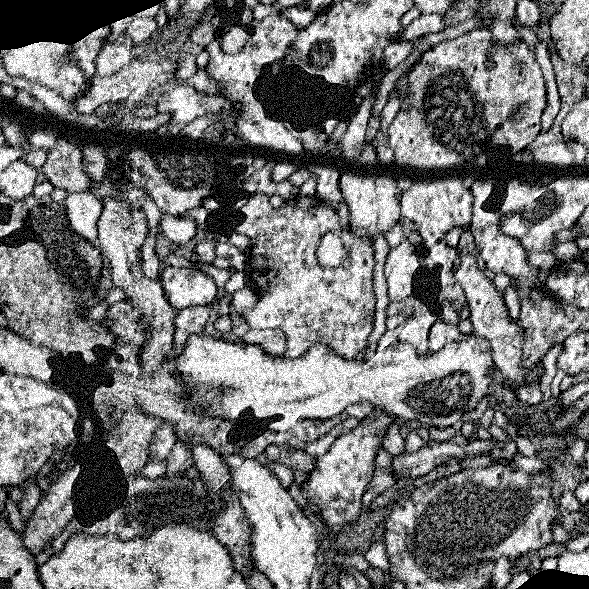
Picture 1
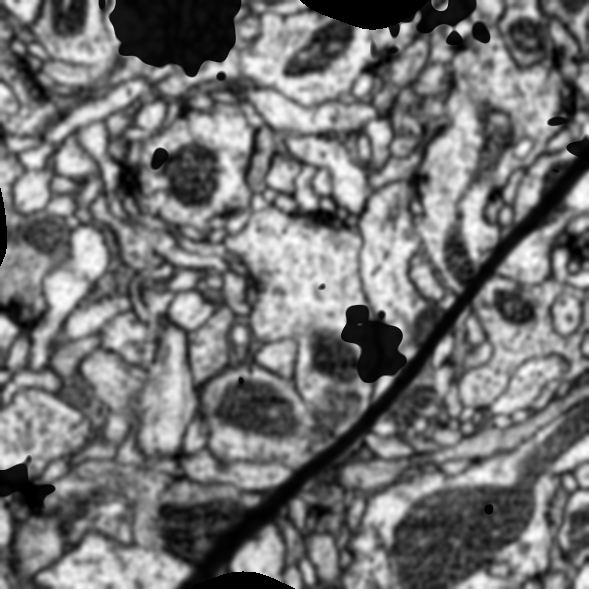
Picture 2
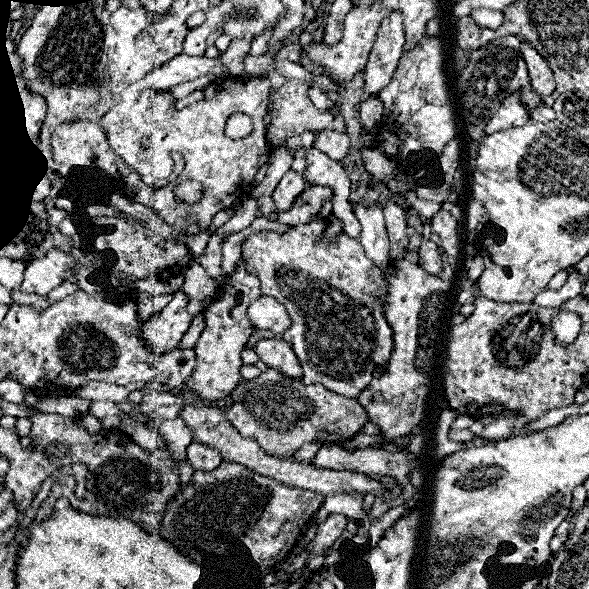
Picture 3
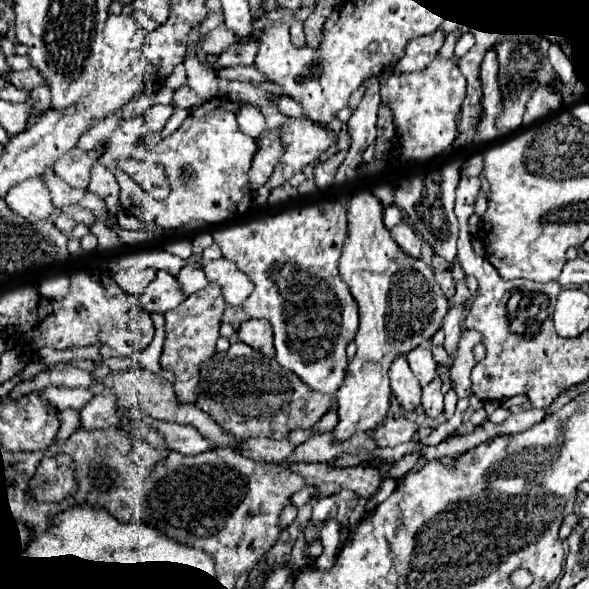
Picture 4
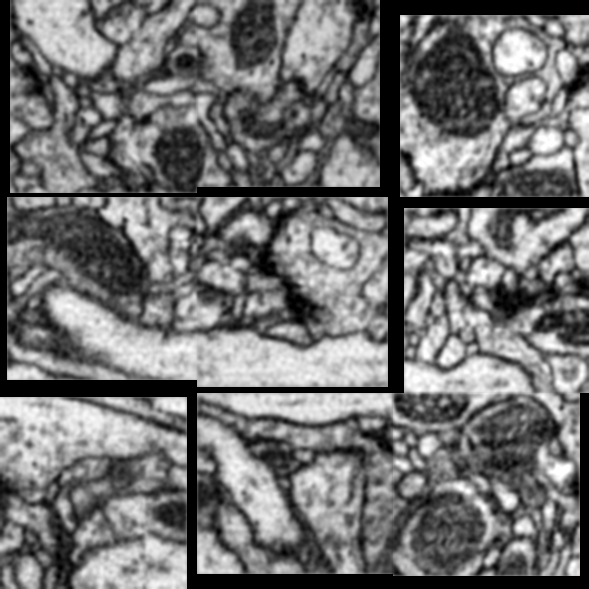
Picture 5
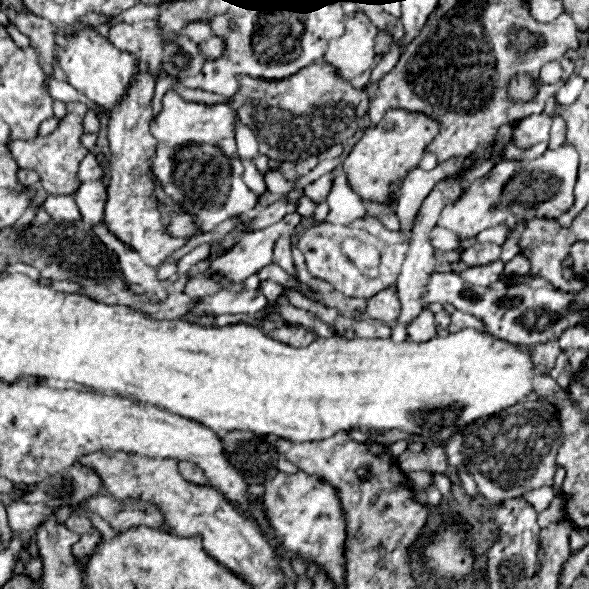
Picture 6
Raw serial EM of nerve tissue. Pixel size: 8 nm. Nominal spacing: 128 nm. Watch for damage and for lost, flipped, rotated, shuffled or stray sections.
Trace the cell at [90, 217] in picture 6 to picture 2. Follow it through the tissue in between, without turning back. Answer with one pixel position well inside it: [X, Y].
[70, 284]

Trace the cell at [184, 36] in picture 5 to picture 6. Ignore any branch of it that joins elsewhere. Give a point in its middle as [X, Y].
[215, 48]

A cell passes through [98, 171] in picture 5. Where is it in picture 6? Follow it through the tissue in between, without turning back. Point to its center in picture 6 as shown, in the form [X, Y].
[89, 169]

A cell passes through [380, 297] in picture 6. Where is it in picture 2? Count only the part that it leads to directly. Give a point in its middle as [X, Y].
[427, 283]

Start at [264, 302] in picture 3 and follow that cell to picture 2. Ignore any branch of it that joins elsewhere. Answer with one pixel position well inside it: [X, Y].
[235, 288]

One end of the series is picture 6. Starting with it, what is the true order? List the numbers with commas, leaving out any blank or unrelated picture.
6, 5, 1, 2, 4, 3

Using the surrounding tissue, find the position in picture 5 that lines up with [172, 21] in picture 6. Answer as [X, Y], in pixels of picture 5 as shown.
[169, 14]

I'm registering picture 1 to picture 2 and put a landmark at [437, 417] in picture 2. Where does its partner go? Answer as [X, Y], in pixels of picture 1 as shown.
[461, 412]

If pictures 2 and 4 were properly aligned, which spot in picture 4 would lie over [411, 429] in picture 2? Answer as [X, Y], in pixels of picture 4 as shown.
[419, 428]

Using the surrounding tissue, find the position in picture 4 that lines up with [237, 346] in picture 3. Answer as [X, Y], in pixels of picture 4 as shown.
[214, 329]

